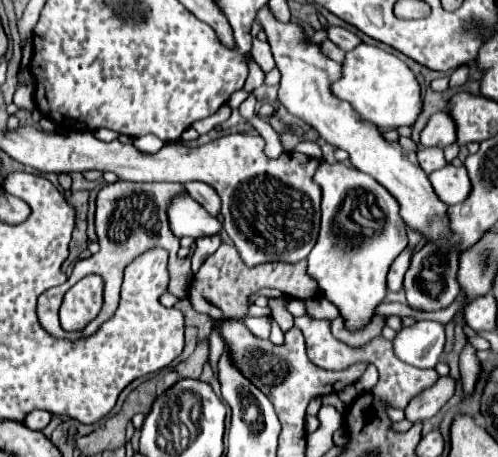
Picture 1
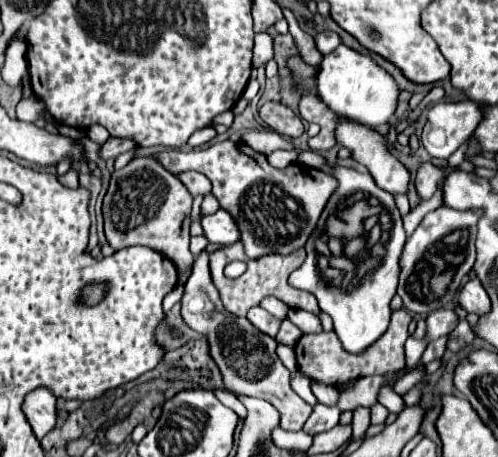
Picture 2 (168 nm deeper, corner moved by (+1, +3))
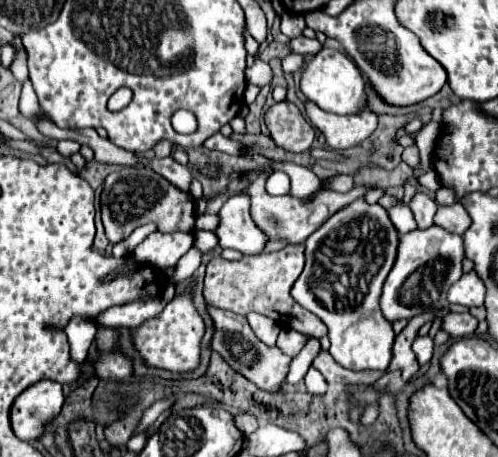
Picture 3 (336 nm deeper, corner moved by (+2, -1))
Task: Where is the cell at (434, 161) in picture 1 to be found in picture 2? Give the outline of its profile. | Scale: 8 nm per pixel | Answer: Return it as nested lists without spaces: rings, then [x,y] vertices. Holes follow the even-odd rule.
[[[424,162],[416,174],[416,192],[420,200],[428,200],[434,196],[438,180],[442,178],[442,170],[430,162]]]

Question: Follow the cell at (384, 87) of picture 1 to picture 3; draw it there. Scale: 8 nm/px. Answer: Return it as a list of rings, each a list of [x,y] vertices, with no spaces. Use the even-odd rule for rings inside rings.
[[[323,48],[309,64],[303,66],[303,76],[301,76],[303,94],[327,112],[359,114],[363,110],[371,110],[365,94],[365,84],[367,82],[361,70],[355,66],[355,62],[345,52],[339,52],[339,50]]]

